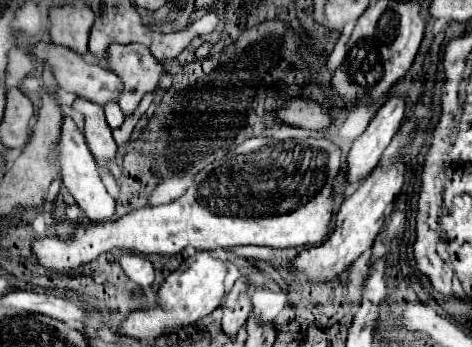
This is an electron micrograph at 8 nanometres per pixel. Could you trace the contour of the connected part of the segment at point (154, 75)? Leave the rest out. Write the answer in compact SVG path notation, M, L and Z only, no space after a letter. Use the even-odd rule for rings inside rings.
M139 44L109 46L109 68L125 84L119 100L123 114L133 114L145 94L155 94L161 76L167 72L165 66L151 56L147 46Z

